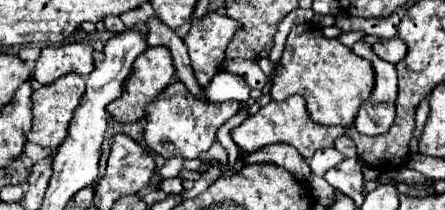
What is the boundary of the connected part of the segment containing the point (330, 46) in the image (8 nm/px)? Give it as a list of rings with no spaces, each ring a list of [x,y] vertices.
[[[300,23],[288,33],[284,55],[272,73],[270,95],[274,101],[284,101],[298,93],[306,99],[308,113],[316,123],[348,127],[354,123],[360,105],[370,97],[372,85],[374,69],[370,61],[354,55],[338,39],[324,37],[314,23]]]

